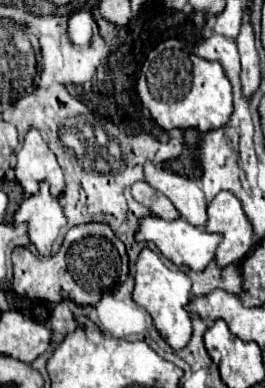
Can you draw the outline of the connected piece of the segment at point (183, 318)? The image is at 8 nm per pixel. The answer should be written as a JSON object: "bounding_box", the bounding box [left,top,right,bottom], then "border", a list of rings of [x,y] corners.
{"bounding_box":[132,249,192,349],"border":[[[142,249],[138,261],[136,261],[136,287],[132,293],[134,301],[142,305],[150,317],[162,339],[174,349],[186,347],[192,335],[192,325],[190,325],[190,315],[184,311],[186,303],[190,301],[190,279],[182,271],[172,271],[168,269],[162,259],[152,251],[152,249]]]}

